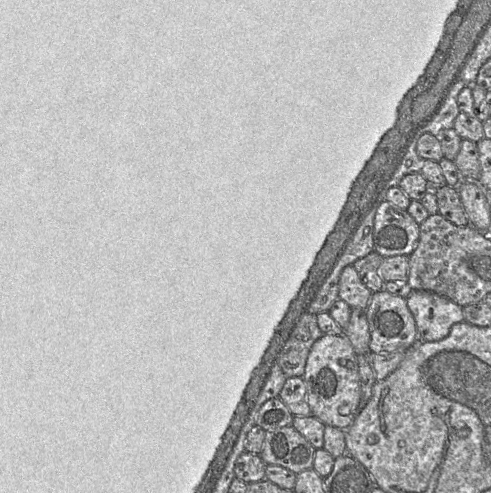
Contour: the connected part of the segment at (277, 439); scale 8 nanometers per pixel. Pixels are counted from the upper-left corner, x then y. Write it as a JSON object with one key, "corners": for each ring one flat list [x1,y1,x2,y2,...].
{"corners":[[292,425,265,433,260,454,266,465,277,465,298,474,311,469,316,449]]}

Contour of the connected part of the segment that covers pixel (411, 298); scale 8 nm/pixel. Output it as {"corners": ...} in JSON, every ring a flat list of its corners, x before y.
{"corners":[[412,291,405,298,415,319,418,341,444,339,451,327,464,321,463,307,429,291]]}

